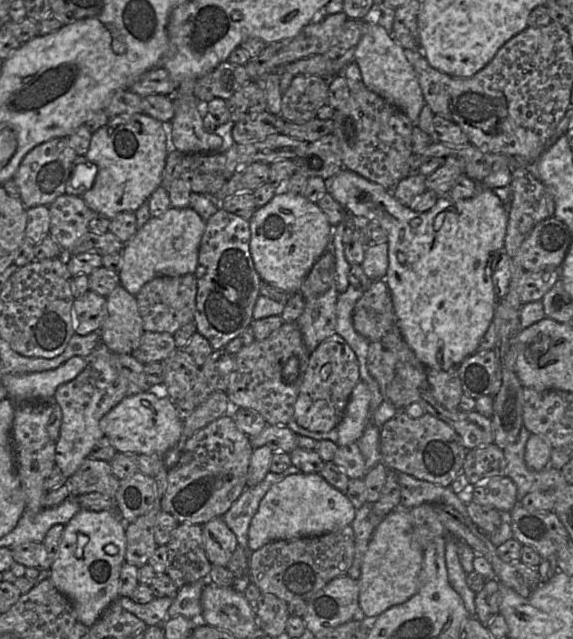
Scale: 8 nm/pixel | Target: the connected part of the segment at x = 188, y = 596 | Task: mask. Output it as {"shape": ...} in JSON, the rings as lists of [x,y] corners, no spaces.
{"shape":[[[199,580],[179,588],[168,617],[184,616],[190,620],[200,620],[202,614],[201,595],[208,580]]]}

